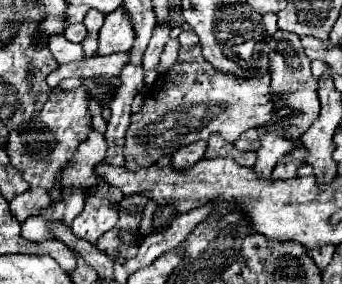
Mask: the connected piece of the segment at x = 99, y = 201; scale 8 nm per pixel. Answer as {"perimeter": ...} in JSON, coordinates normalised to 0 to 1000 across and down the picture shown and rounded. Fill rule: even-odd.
{"perimeter":[[[287,627],[287,662],[263,669],[240,754],[228,754],[228,768],[216,768],[211,782],[216,831],[281,859],[298,824],[339,796],[345,739],[333,739],[333,725],[351,711],[357,676],[322,655],[310,634]]]}

